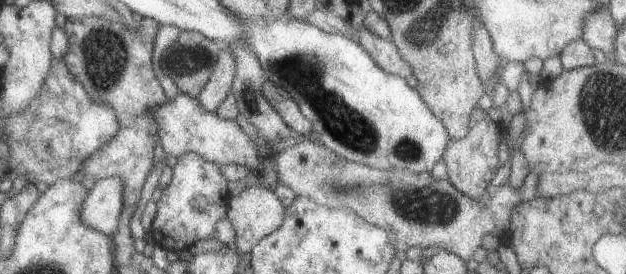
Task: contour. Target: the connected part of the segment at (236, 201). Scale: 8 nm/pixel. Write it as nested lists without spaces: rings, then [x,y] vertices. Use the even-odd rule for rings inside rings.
[[[253,185],[244,187],[242,192],[236,196],[229,196],[226,201],[226,210],[224,217],[232,224],[234,228],[234,240],[231,246],[238,254],[245,254],[252,250],[252,246],[273,230],[276,230],[282,220],[284,220],[284,207],[275,197],[274,192],[262,187],[262,185]]]

